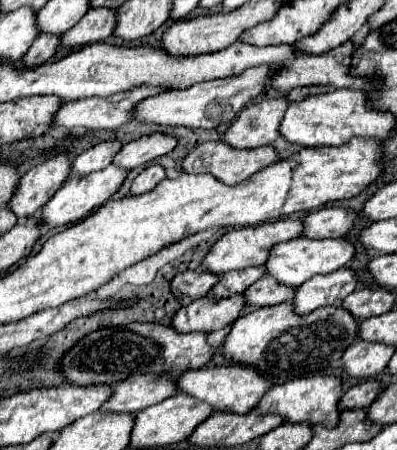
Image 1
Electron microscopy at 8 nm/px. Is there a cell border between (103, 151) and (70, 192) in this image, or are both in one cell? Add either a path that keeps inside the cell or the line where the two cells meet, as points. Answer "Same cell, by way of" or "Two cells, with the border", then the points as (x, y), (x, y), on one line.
Two cells, with the border (70, 175), (88, 175), (92, 172), (103, 170), (104, 168), (107, 168), (110, 164), (113, 163)

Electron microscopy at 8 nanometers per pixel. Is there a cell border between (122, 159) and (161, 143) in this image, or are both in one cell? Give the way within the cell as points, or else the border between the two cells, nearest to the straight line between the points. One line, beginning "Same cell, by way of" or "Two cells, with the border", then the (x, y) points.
Same cell, by way of (141, 150)

